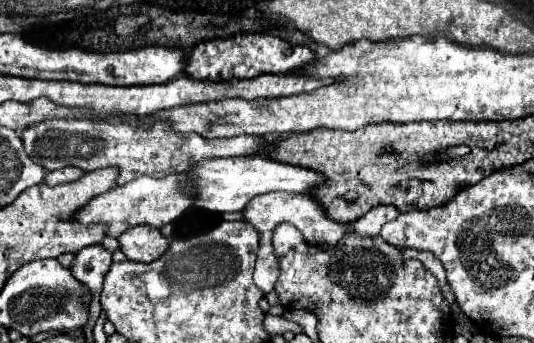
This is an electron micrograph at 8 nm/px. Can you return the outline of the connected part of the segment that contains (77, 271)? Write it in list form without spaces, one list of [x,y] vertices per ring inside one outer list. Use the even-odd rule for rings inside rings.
[[[97,243],[97,245],[89,245],[89,247],[81,249],[75,255],[75,261],[71,265],[71,273],[79,281],[89,285],[89,289],[93,289],[93,305],[91,305],[93,321],[97,321],[97,317],[101,313],[101,303],[99,303],[101,283],[105,279],[105,273],[109,271],[111,263],[113,263],[111,253],[101,243]]]

